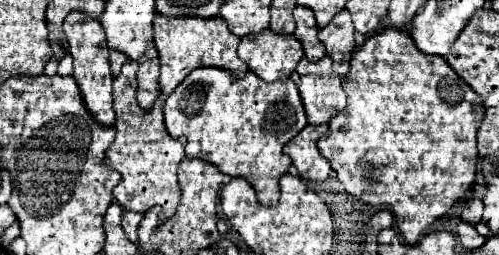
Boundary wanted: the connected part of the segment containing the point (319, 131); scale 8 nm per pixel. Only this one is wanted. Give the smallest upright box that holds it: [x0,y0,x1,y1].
[284,125,332,181]

